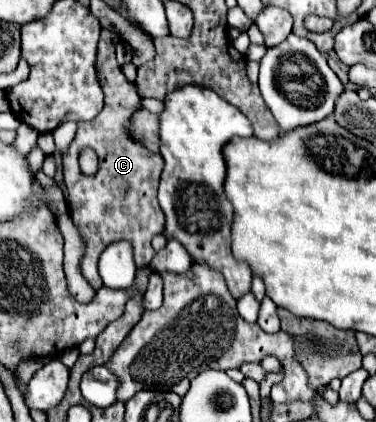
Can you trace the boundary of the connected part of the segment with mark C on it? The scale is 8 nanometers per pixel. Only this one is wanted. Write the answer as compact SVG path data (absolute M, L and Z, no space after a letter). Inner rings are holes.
M102 29L96 69L100 87L104 91L104 109L92 121L78 123L76 137L64 153L64 183L68 189L70 215L86 243L86 253L82 257L82 275L90 281L94 289L102 287L102 279L98 275L98 257L104 249L100 247L100 243L108 247L118 239L128 239L134 245L136 265L146 267L154 257L150 241L164 229L164 213L156 199L164 159L150 153L130 135L130 119L134 111L142 109L142 97L138 95L134 83L130 83L120 71L114 53L118 41L120 37L114 31ZM86 147L94 149L98 155L98 171L94 175L84 175L78 165L80 151Z

